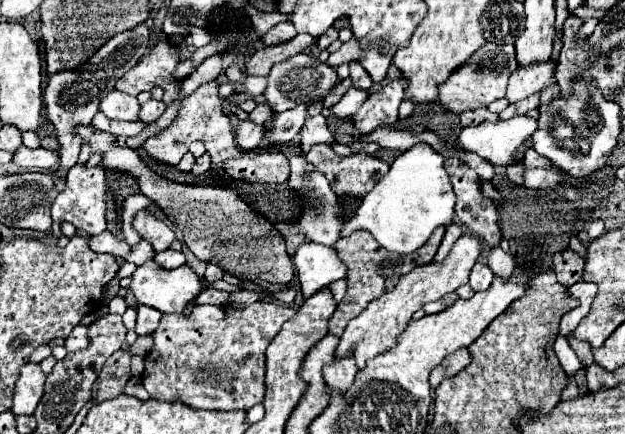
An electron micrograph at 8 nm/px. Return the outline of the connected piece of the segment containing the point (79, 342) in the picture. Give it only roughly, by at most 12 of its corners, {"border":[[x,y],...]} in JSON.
{"border":[[79,324],[65,340],[69,352],[83,350],[89,344],[87,326]]}

